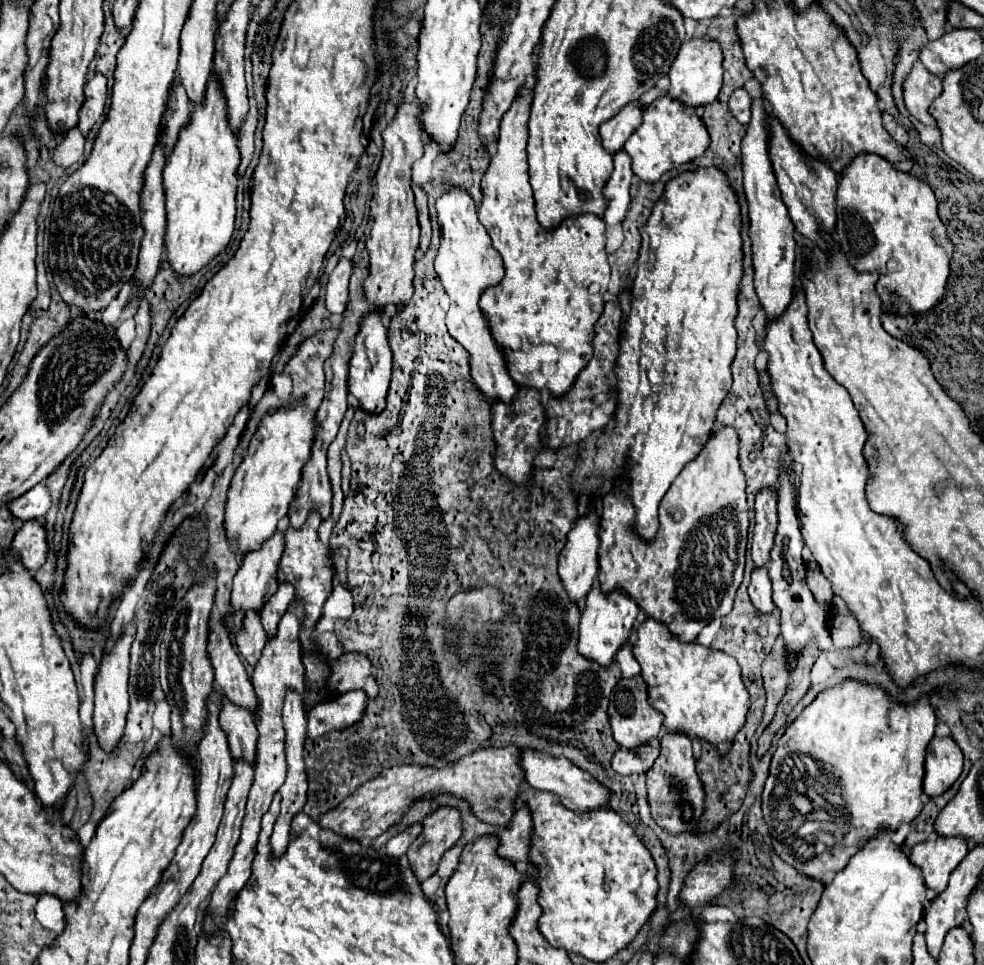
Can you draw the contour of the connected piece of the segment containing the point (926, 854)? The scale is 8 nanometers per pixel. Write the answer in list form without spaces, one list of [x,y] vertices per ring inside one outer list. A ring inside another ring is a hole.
[[[942,837],[928,839],[922,843],[916,843],[910,853],[910,861],[918,865],[924,873],[924,881],[930,889],[936,893],[942,893],[948,885],[948,877],[952,869],[962,861],[962,857],[968,853],[966,839],[962,837]]]

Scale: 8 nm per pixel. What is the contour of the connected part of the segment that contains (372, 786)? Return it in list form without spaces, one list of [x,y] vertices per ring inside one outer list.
[[[508,745],[498,749],[478,749],[476,753],[466,755],[442,769],[420,765],[388,767],[376,779],[366,781],[334,811],[320,815],[316,823],[322,829],[330,829],[344,839],[364,839],[364,837],[374,839],[382,835],[388,827],[396,825],[408,811],[412,801],[420,797],[434,797],[438,793],[454,793],[470,801],[478,819],[492,825],[508,827],[516,813],[522,783],[526,781],[520,761],[522,761],[520,749],[516,745]]]

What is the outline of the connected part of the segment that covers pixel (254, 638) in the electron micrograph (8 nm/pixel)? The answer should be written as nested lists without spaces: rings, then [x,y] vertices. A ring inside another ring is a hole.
[[[248,609],[246,611],[246,617],[244,617],[244,629],[242,633],[238,633],[236,637],[236,647],[238,647],[238,653],[250,663],[250,665],[256,665],[258,657],[260,657],[260,651],[262,647],[266,645],[266,631],[262,627],[262,621],[260,621],[260,613],[256,609]]]

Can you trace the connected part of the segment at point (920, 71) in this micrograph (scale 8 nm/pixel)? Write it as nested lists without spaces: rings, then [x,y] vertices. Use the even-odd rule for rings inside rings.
[[[920,61],[914,63],[912,73],[904,79],[904,103],[910,115],[914,115],[924,125],[936,125],[930,115],[930,105],[942,93],[942,79],[934,77]]]

